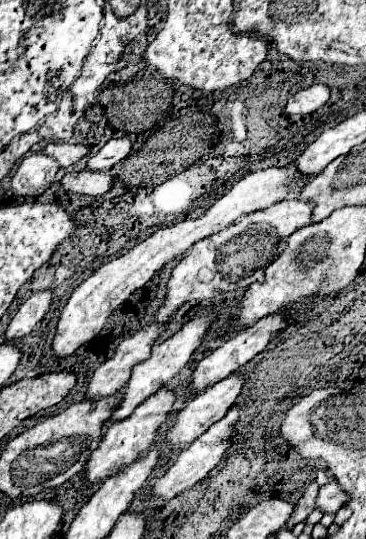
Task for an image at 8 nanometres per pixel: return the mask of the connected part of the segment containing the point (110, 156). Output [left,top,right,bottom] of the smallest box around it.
[88,138,132,170]

